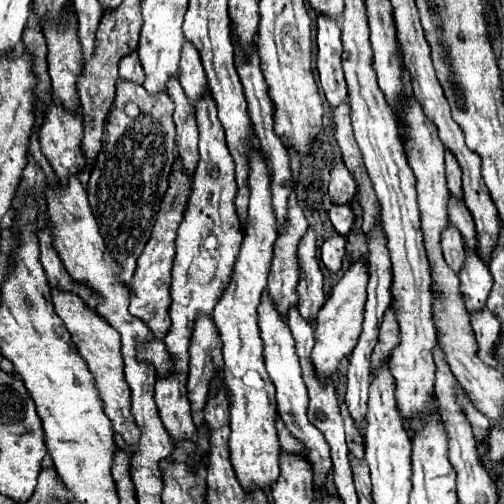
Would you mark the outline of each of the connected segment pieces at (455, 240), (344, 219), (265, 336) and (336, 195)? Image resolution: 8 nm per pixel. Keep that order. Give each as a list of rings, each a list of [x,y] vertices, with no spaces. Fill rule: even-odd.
[[[447,222],[445,230],[441,232],[441,250],[443,250],[443,258],[449,264],[449,268],[453,268],[455,272],[461,270],[463,260],[465,260],[465,248],[463,248],[463,236],[461,232],[457,232],[457,228]]]
[[[331,206],[329,220],[339,234],[347,234],[355,222],[355,214],[353,214],[351,206]]]
[[[267,290],[263,292],[261,304],[257,306],[257,324],[259,324],[259,332],[261,332],[261,340],[263,340],[265,368],[267,368],[267,374],[277,388],[277,412],[281,414],[281,420],[285,422],[285,426],[289,426],[289,430],[293,430],[293,434],[297,434],[297,438],[301,438],[301,442],[305,442],[305,446],[309,446],[309,460],[311,460],[313,470],[315,470],[315,490],[321,492],[325,482],[327,482],[329,470],[331,470],[329,446],[325,446],[325,438],[321,438],[319,430],[307,418],[309,398],[307,398],[305,382],[301,378],[301,366],[297,362],[295,342],[293,342],[293,336],[291,336],[287,322],[277,312],[273,298],[269,296]]]
[[[343,162],[335,164],[331,168],[331,180],[329,180],[329,196],[333,204],[349,204],[357,194],[357,184],[351,176],[351,172],[345,168]]]

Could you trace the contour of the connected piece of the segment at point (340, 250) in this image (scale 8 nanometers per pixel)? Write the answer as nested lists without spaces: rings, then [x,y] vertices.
[[[331,236],[321,246],[321,260],[331,272],[339,272],[345,256],[345,238],[343,236]]]

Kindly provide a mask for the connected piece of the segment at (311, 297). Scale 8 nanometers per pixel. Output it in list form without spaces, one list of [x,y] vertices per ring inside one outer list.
[[[311,228],[297,246],[297,260],[299,260],[299,282],[297,282],[299,312],[303,318],[315,322],[317,310],[325,304],[325,294],[323,294],[323,274],[317,262],[315,232]]]

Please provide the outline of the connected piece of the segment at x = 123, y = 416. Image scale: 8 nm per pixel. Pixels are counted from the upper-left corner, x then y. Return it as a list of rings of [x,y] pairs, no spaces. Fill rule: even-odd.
[[[53,290],[51,298],[55,304],[55,312],[65,322],[73,342],[77,344],[79,354],[85,358],[89,370],[95,374],[95,386],[97,386],[101,400],[105,404],[105,414],[113,422],[113,430],[123,438],[123,442],[127,446],[137,448],[141,432],[139,432],[139,428],[133,420],[133,414],[131,414],[131,390],[123,376],[123,356],[121,356],[119,332],[113,330],[113,326],[107,324],[101,316],[93,314],[91,310],[85,310],[85,304],[75,294],[65,294],[61,290]]]

